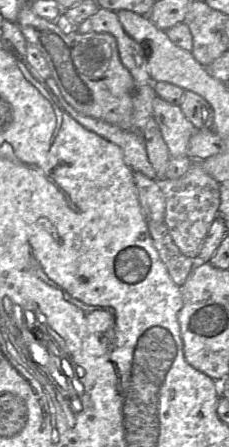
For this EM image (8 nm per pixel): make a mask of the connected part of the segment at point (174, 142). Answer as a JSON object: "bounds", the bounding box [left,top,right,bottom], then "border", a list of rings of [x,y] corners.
{"bounds":[153,96,197,157],"border":[[[156,96],[153,100],[155,118],[171,157],[188,156],[188,143],[197,128],[186,118],[180,106]]]}

